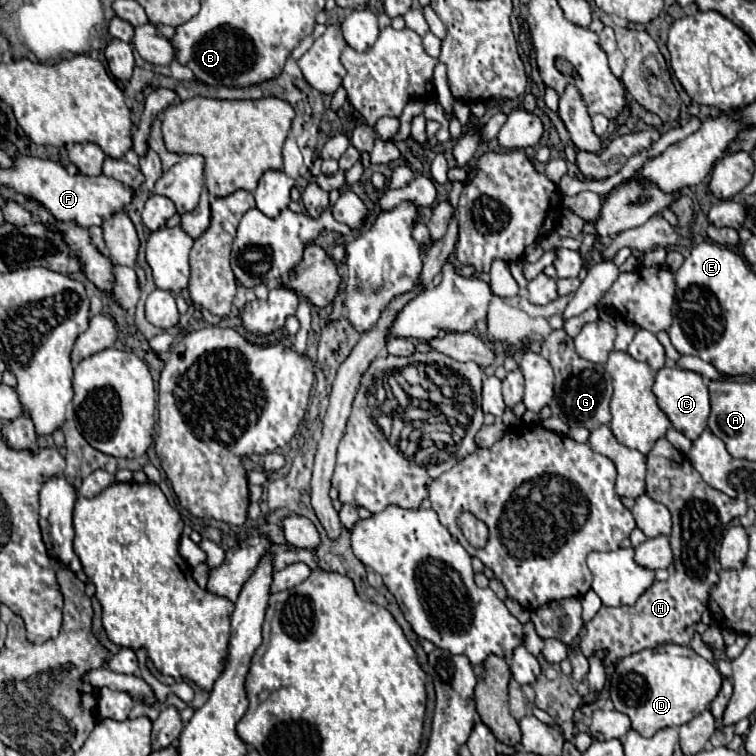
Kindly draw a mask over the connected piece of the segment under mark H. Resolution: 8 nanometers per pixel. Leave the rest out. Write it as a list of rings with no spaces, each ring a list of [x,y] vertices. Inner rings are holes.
[[[661,437],[647,455],[647,495],[663,503],[673,513],[671,549],[675,555],[669,567],[667,581],[655,581],[635,605],[627,607],[607,607],[603,605],[597,615],[585,623],[587,635],[581,639],[581,651],[591,657],[597,649],[607,649],[605,665],[615,663],[635,651],[653,649],[663,643],[689,645],[695,623],[699,623],[701,613],[707,609],[709,587],[719,581],[719,563],[715,559],[715,545],[721,539],[727,523],[747,511],[747,505],[739,499],[723,495],[713,487],[703,483],[701,475],[691,467],[689,459],[679,453],[665,437]]]

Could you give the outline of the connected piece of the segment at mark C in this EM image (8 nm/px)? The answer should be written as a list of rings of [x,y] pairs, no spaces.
[[[665,365],[655,375],[653,393],[659,399],[659,407],[665,411],[665,415],[671,419],[673,427],[679,433],[683,433],[691,441],[695,441],[703,433],[703,429],[707,427],[707,417],[709,417],[709,391],[699,373]]]

